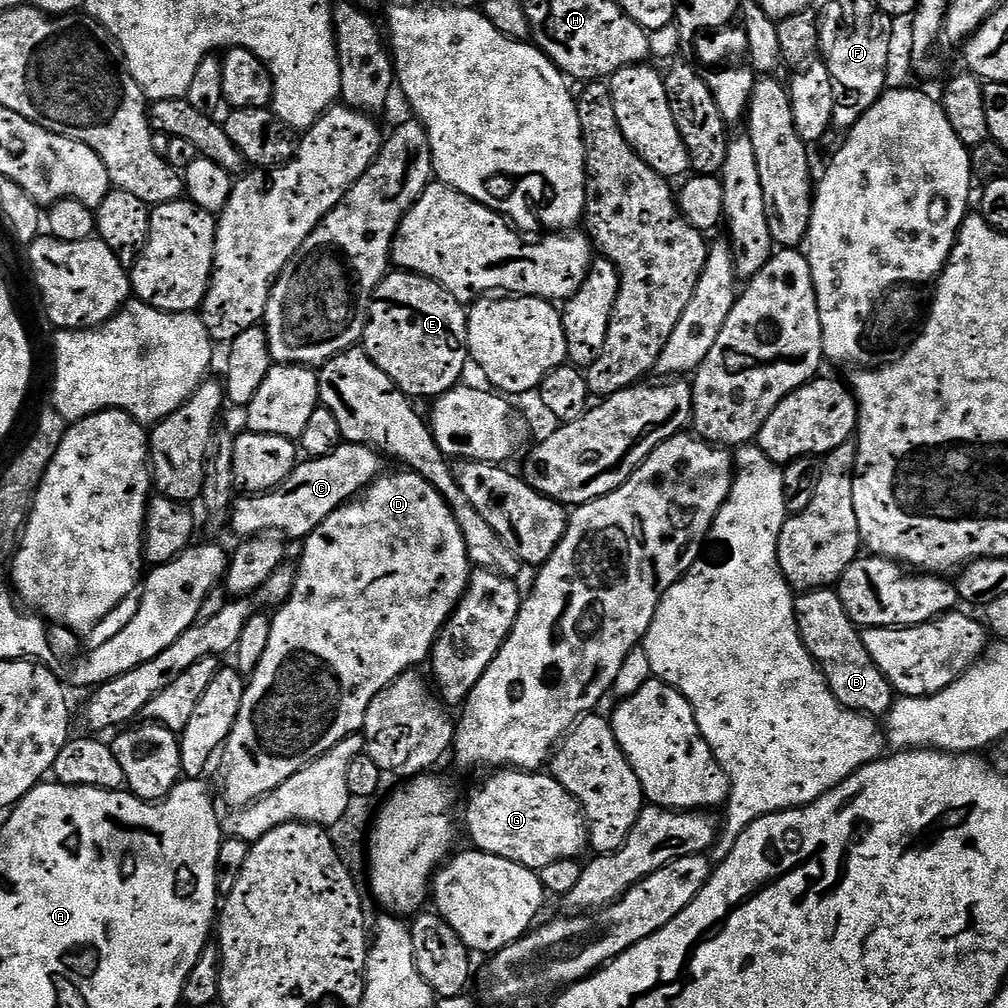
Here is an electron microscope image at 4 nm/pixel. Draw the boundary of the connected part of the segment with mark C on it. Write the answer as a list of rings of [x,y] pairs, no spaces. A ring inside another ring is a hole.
[[[341,442],[325,456],[301,459],[294,471],[272,491],[241,495],[230,509],[232,528],[240,538],[261,534],[307,538],[322,521],[334,514],[334,510],[359,497],[381,475],[380,460],[381,453],[376,449],[347,442]]]

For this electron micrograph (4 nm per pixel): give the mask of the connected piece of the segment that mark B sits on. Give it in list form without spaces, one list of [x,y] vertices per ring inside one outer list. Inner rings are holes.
[[[830,587],[800,592],[796,596],[796,621],[806,650],[820,665],[834,698],[838,698],[841,706],[873,718],[887,717],[894,701],[893,686],[882,670],[878,670],[874,658],[870,658],[861,629],[846,614],[839,591]]]

